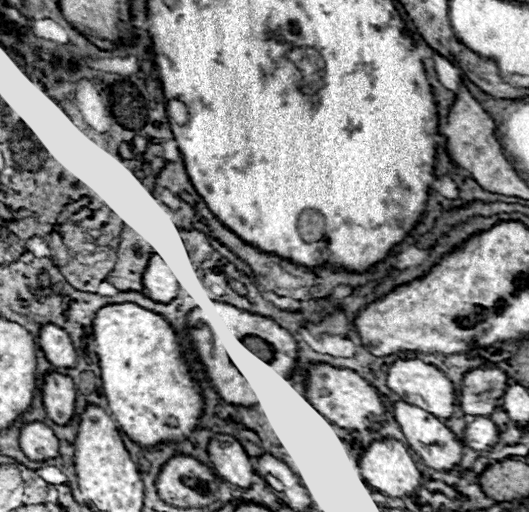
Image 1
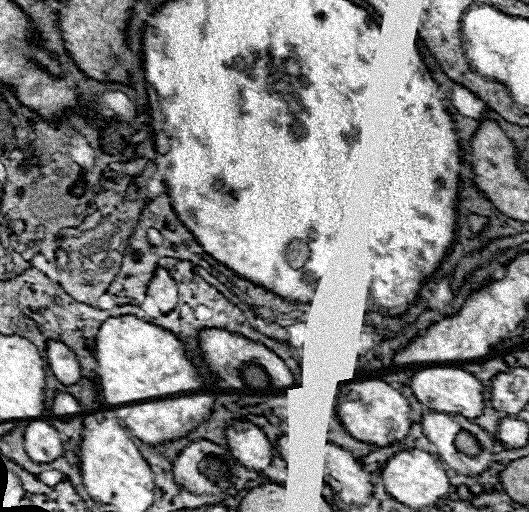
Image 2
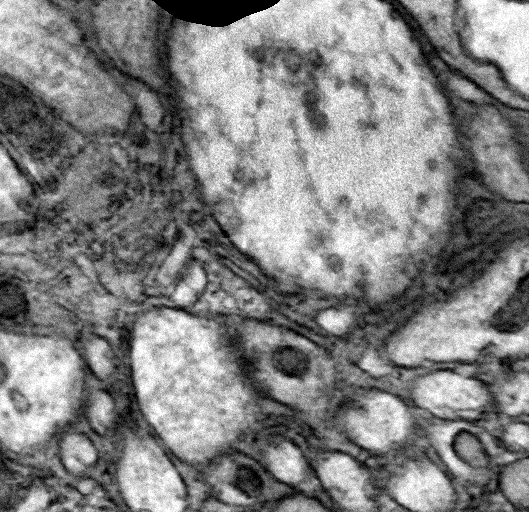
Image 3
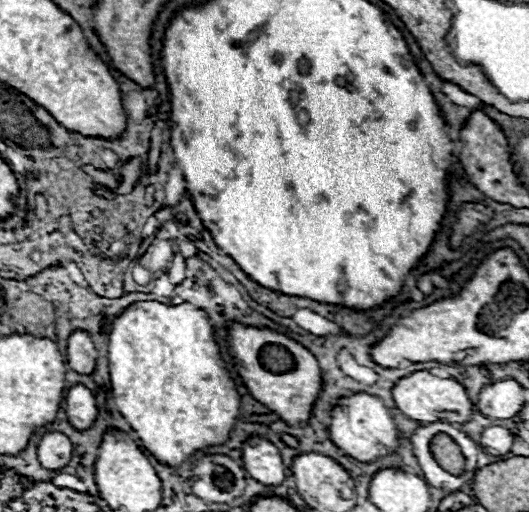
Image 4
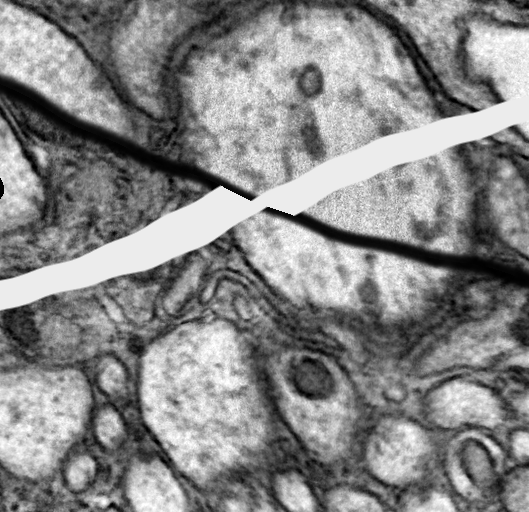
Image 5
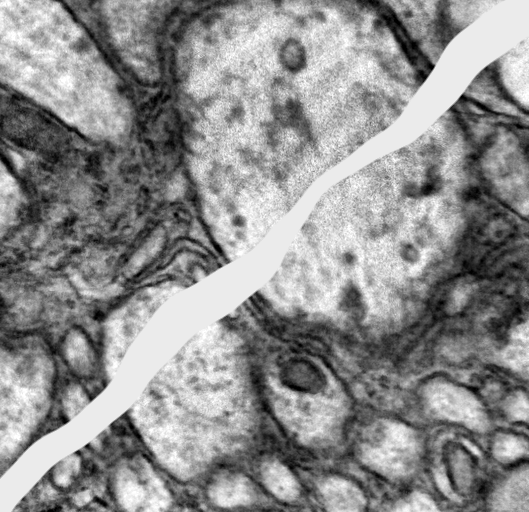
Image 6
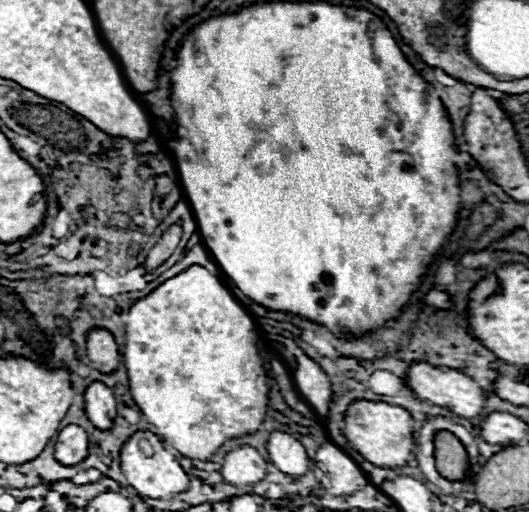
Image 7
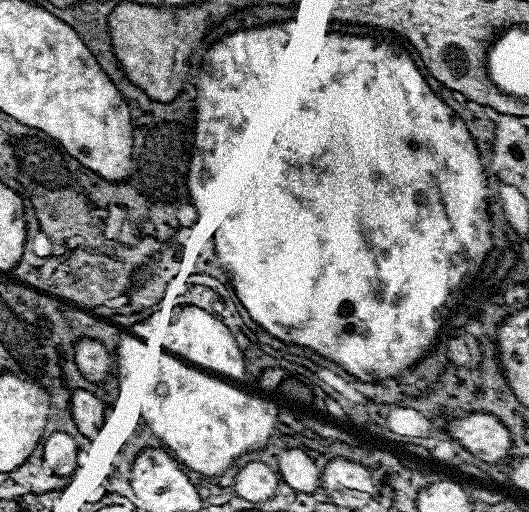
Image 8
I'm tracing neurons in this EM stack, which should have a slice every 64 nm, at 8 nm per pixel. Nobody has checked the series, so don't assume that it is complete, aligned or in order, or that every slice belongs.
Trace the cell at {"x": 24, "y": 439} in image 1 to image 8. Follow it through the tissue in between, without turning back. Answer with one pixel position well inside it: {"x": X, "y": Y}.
{"x": 61, "y": 450}

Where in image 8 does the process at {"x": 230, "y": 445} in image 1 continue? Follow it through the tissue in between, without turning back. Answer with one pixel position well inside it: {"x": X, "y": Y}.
{"x": 299, "y": 471}

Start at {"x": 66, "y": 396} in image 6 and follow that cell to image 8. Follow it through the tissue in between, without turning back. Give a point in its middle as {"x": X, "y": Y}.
{"x": 88, "y": 411}

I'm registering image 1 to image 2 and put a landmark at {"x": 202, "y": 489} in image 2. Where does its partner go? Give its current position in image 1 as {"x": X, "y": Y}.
{"x": 190, "y": 505}

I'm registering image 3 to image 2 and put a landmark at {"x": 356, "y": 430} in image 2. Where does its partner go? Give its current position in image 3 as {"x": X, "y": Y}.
{"x": 352, "y": 436}

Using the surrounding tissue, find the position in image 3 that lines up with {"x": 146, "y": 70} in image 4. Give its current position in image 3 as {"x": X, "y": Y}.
{"x": 161, "y": 77}

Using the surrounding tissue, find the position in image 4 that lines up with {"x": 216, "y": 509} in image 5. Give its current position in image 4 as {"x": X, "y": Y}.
{"x": 191, "y": 493}

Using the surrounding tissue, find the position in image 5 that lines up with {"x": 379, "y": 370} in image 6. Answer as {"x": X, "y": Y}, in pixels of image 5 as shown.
{"x": 397, "y": 372}

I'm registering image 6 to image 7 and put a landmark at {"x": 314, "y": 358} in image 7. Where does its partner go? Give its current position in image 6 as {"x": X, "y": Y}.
{"x": 342, "y": 379}

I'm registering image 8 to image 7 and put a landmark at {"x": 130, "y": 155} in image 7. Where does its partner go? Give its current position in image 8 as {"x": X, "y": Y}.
{"x": 104, "y": 185}

